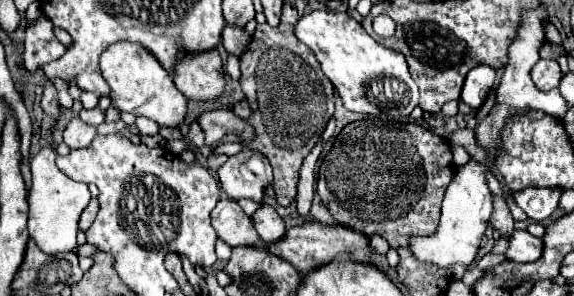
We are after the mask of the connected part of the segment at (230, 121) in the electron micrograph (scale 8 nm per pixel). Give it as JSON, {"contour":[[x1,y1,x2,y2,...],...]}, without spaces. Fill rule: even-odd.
{"contour":[[220,109,218,111,206,111,206,113,200,113,196,121,206,135,206,145,218,143,230,131,234,131,242,139,254,137,254,131,250,129,250,125,244,119,236,117,232,111,220,111]]}

